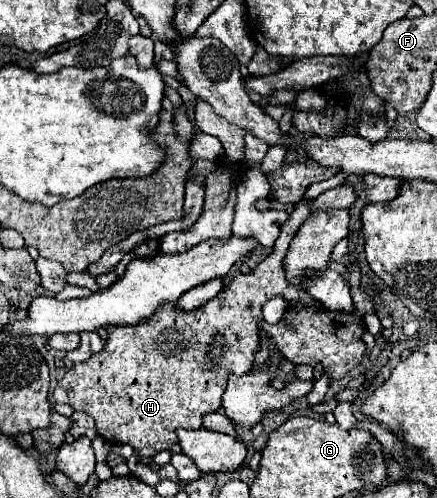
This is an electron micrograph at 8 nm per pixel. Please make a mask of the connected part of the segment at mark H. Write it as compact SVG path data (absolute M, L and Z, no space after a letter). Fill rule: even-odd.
M301 201L281 227L273 251L255 271L235 275L233 283L209 303L195 311L177 311L171 303L161 305L149 319L137 325L109 327L105 347L91 359L73 365L53 391L57 403L67 403L75 411L83 411L95 419L97 433L109 443L129 443L137 455L151 457L157 451L171 449L177 435L175 429L199 429L201 415L221 407L225 379L229 373L247 373L255 365L259 351L257 317L271 297L283 297L289 305L320 306L309 293L291 287L283 273L283 257L299 225L309 217L309 201ZM211 335L225 335L225 355L221 367L211 371L207 347Z

